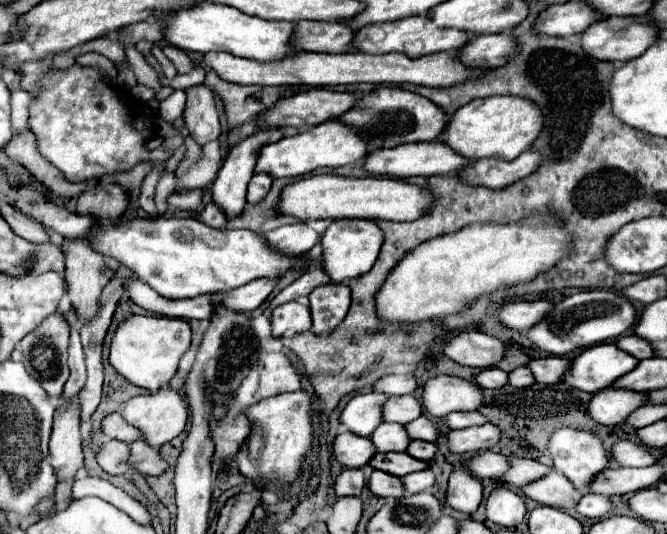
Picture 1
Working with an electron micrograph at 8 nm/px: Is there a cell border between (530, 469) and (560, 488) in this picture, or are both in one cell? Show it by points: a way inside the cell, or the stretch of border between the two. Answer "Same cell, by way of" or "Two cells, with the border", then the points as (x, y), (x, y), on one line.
Two cells, with the border (520, 490), (523, 486), (526, 486), (527, 484), (530, 484), (534, 481), (538, 481), (539, 478), (542, 478), (545, 474), (548, 474), (553, 468)

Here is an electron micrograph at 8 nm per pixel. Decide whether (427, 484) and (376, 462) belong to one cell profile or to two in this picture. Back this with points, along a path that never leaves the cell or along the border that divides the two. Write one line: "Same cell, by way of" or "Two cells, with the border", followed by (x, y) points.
Two cells, with the border (400, 479), (403, 476), (406, 476), (407, 474), (412, 474), (413, 472), (426, 470), (428, 467)

